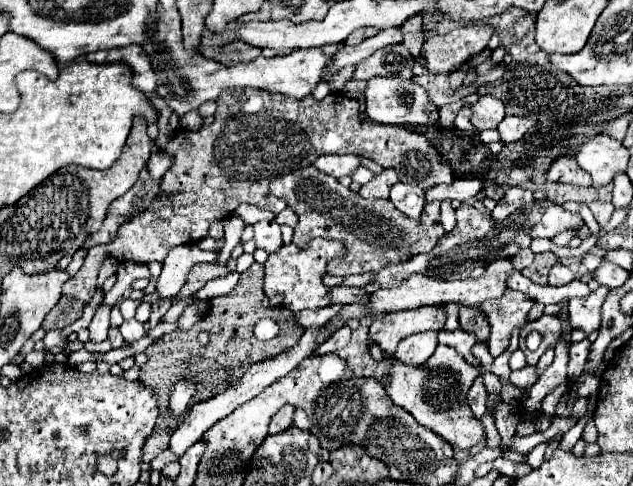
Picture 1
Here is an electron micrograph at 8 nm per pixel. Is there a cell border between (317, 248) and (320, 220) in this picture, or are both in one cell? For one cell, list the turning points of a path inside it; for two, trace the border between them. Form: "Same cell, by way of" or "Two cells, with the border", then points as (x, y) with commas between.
Two cells, with the border (292, 242), (302, 248), (312, 239), (318, 237), (340, 240), (345, 245), (345, 254), (339, 259), (330, 261), (328, 267), (329, 276)

